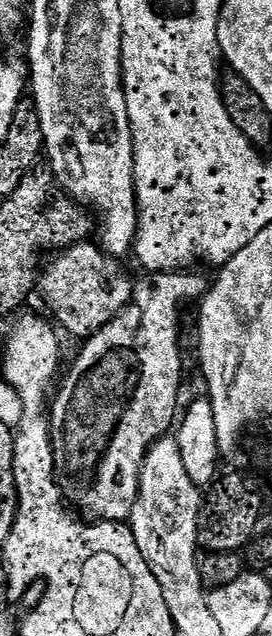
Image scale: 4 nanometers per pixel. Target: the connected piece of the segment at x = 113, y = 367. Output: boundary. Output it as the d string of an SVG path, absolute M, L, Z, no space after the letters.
M182 270L158 271L145 274L143 276L145 279L141 283L139 280L133 286L132 299L128 302L128 306L118 313L118 317L114 317L98 333L94 333L88 339L83 340L81 347L84 348L81 349L80 356L73 361L72 368L68 371L68 376L66 376L66 371L66 374L63 376L63 379L65 378L64 384L62 384L62 379L54 398L51 400L50 430L52 433L52 452L54 453L54 461L56 462L58 482L63 490L65 500L85 520L102 523L122 523L131 520L134 501L138 501L138 493L140 492L140 470L144 464L144 458L148 455L150 448L159 439L165 438L173 430L174 424L177 422L178 411L176 415L176 406L180 403L180 370L184 367L183 361L180 360L180 302L183 299L203 300L210 286L209 280L204 280L202 276L188 274L192 273Z

